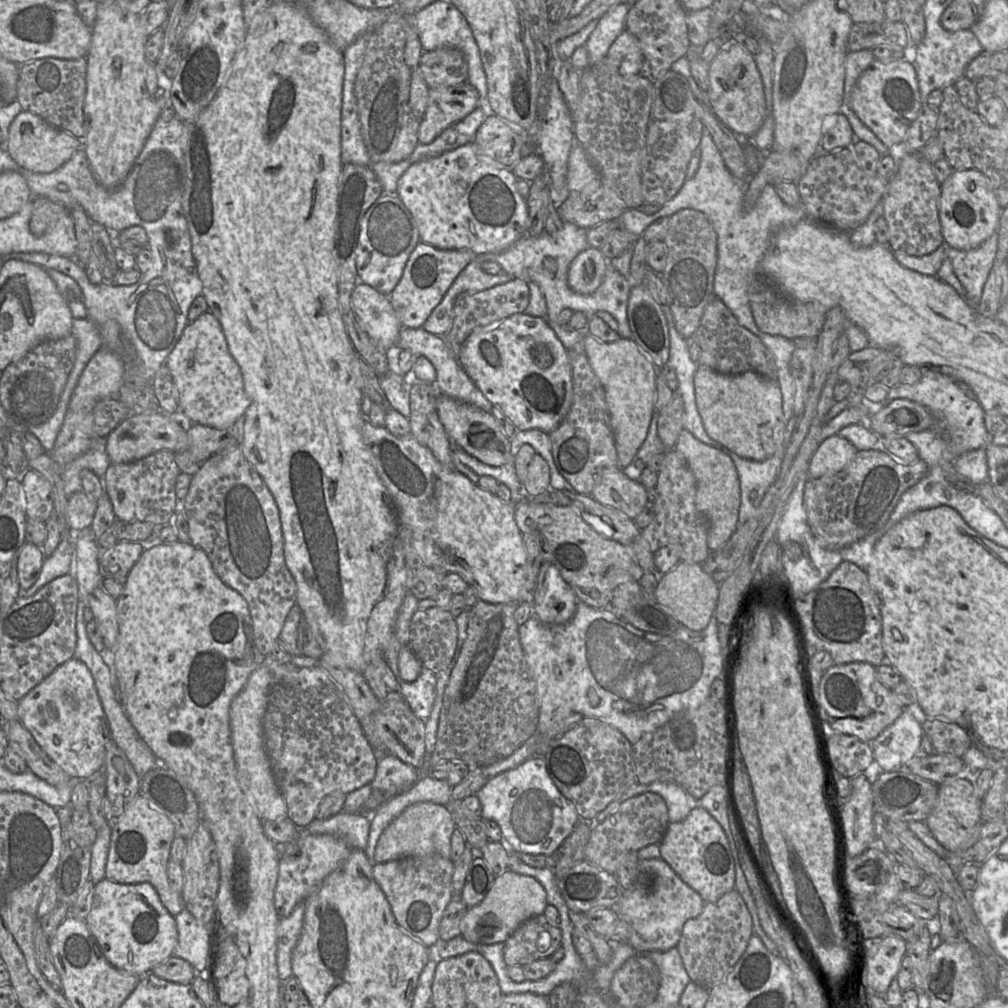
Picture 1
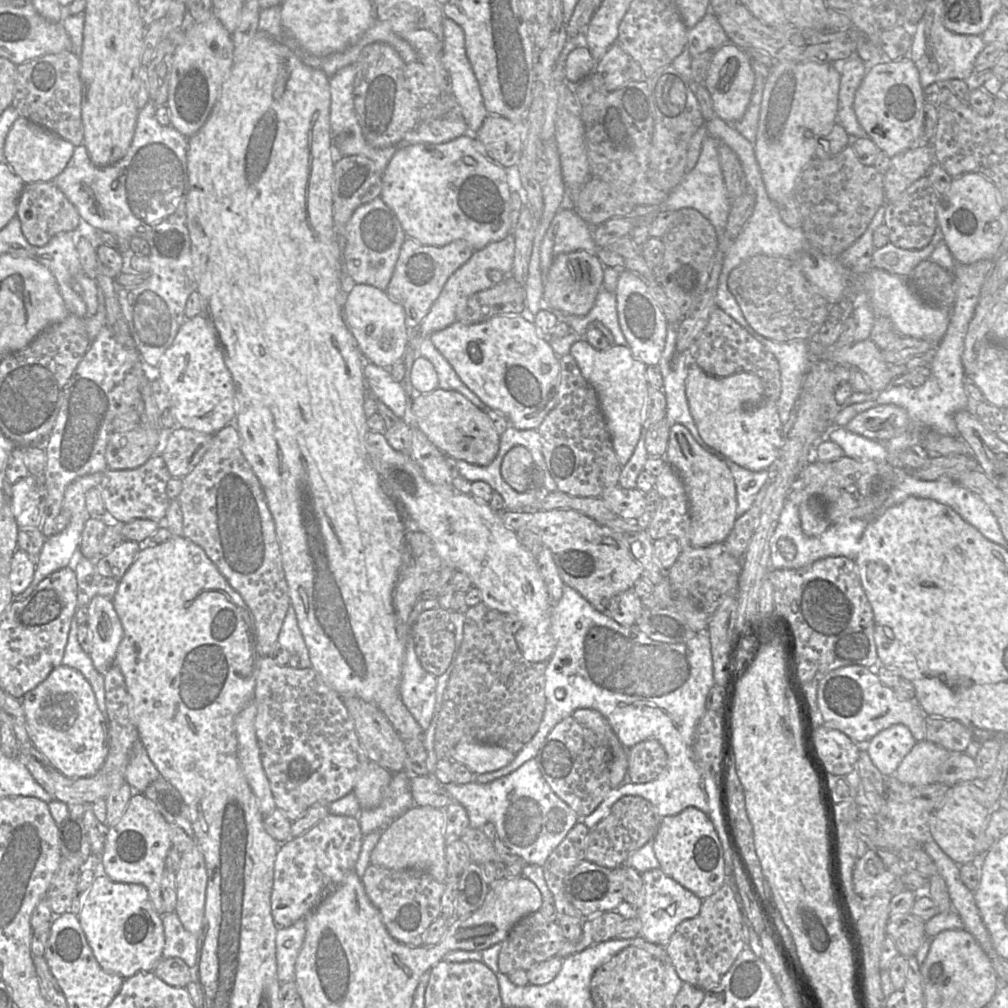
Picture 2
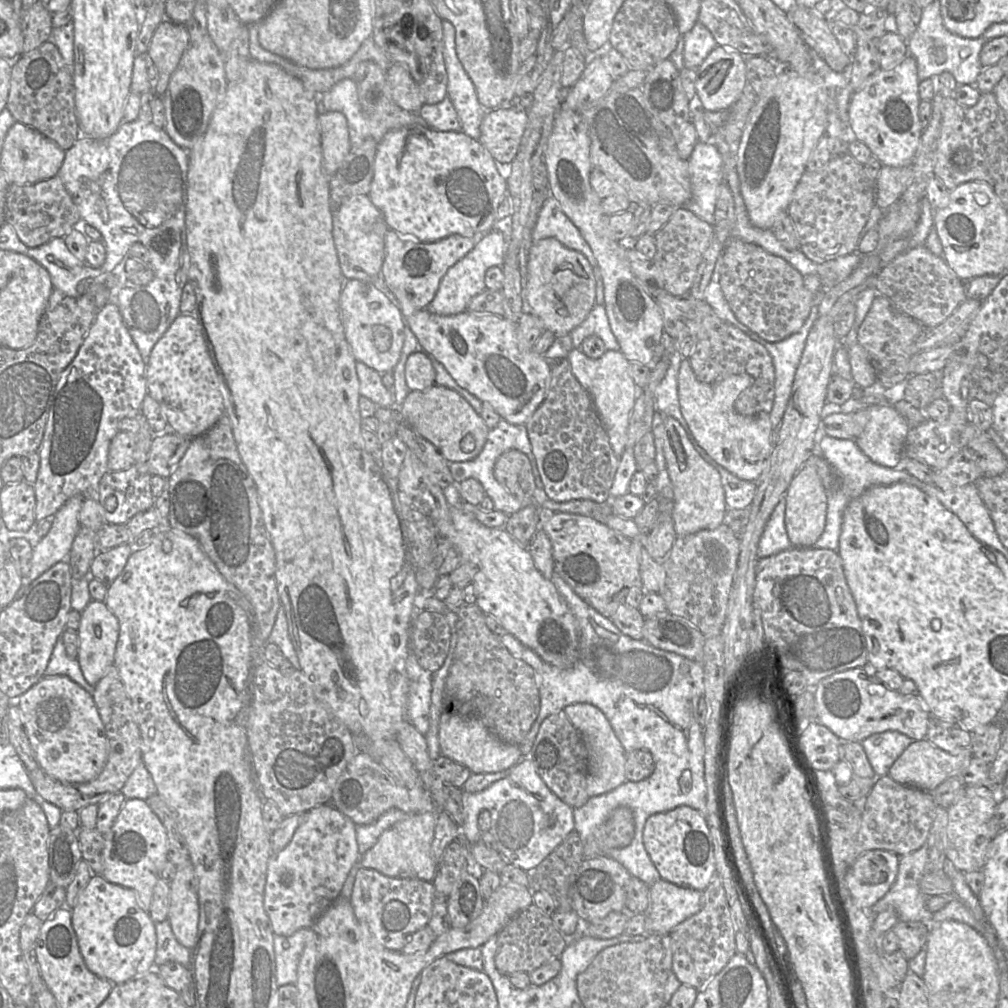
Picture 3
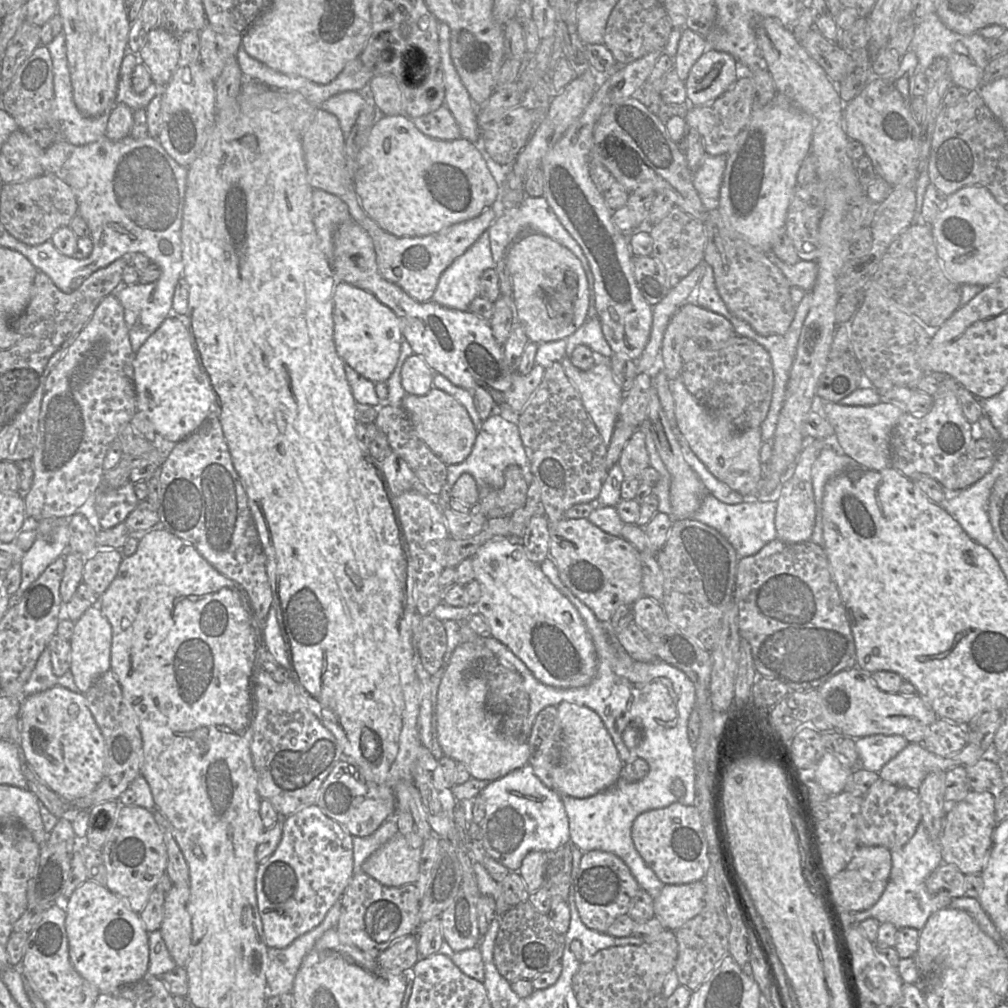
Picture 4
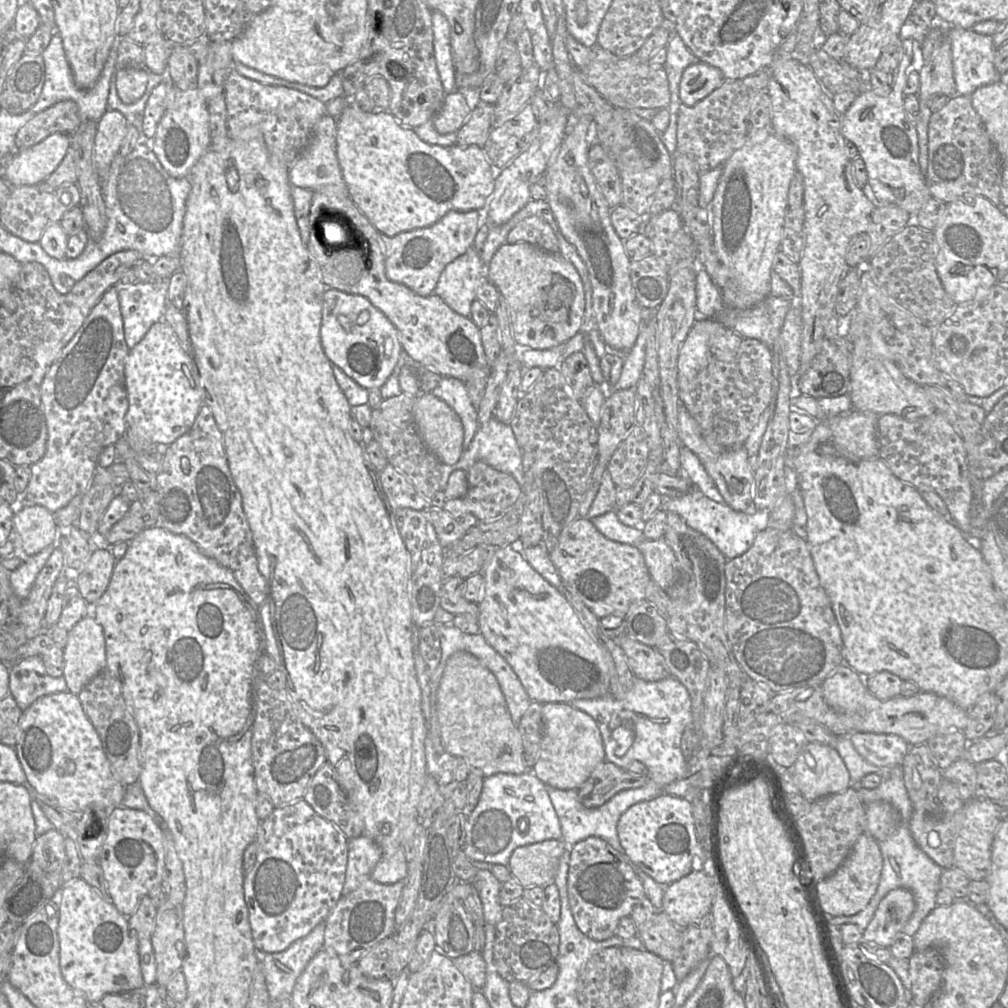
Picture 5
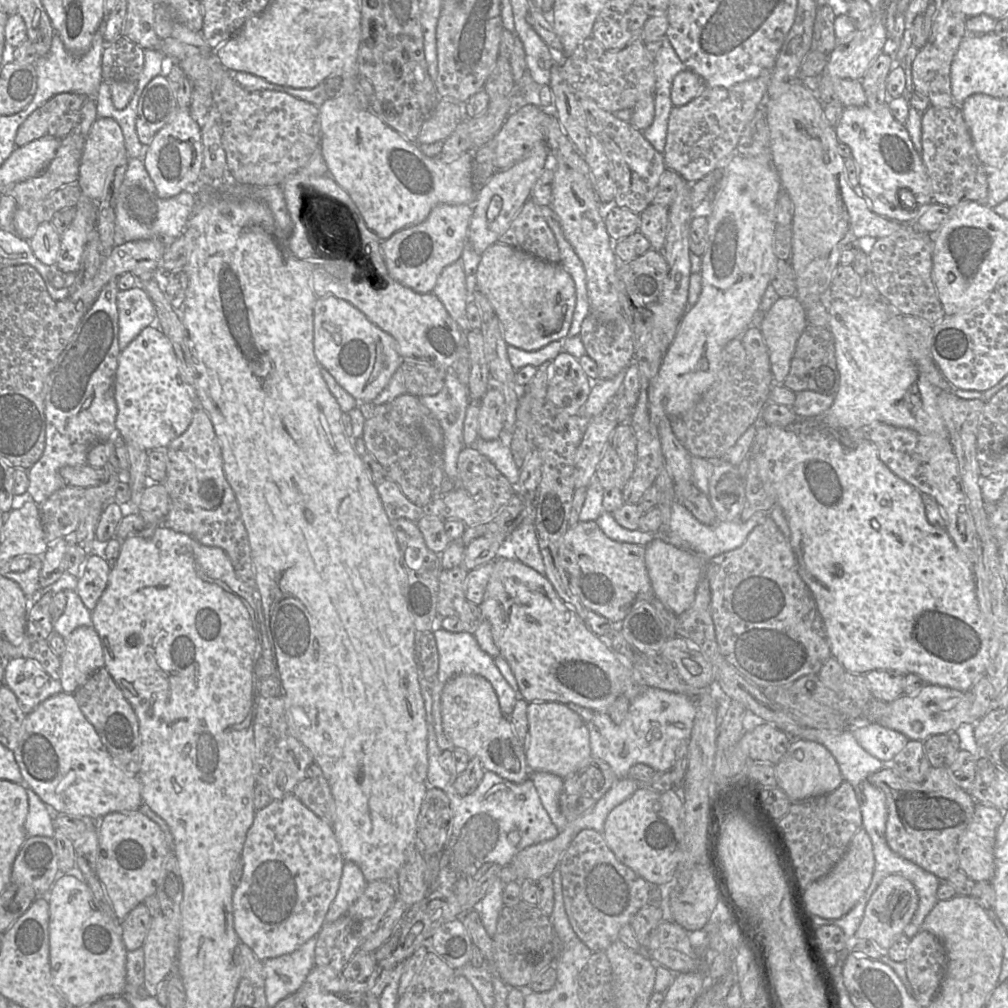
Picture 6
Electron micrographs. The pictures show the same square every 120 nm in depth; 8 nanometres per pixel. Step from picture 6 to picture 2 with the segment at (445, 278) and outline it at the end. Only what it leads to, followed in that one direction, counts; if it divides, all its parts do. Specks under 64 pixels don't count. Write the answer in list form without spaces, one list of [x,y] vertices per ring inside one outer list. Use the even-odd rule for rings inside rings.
[[[511,233],[500,241],[489,243],[482,249],[473,251],[467,262],[460,266],[446,281],[438,298],[419,324],[419,334],[429,337],[432,333],[448,327],[456,321],[458,312],[466,304],[470,296],[493,287],[494,283],[487,276],[488,270],[497,269],[505,275],[509,275],[513,266],[514,251],[515,239]]]

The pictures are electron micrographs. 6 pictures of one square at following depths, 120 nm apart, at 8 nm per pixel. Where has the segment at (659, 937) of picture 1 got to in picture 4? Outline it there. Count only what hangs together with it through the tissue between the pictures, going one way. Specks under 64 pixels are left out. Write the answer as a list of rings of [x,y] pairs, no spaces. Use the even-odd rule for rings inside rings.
[[[703,880],[665,885],[653,900],[654,915],[665,929],[676,931],[698,915],[705,905]]]

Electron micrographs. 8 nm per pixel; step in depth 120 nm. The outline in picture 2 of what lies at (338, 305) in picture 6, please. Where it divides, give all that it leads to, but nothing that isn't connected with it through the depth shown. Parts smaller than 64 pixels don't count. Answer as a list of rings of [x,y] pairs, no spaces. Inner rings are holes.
[[[352,283],[344,298],[342,311],[345,323],[366,362],[386,368],[403,358],[410,337],[405,324],[405,312],[386,291],[370,285]]]

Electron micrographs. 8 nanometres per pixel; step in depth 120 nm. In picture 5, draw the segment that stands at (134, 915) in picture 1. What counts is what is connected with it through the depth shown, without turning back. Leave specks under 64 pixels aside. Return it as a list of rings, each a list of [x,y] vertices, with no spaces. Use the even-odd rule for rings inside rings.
[[[76,878],[61,887],[62,899],[59,905],[58,938],[60,944],[60,969],[66,982],[85,997],[88,1003],[101,1000],[106,994],[122,993],[145,985],[139,955],[139,940],[129,928],[128,918],[116,906],[100,896],[97,890]]]

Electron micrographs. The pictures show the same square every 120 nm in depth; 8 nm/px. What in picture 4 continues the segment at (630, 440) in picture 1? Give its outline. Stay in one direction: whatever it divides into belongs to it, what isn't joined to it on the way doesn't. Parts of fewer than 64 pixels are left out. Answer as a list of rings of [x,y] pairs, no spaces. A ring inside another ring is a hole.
[[[564,357],[561,363],[566,376],[581,395],[582,403],[597,427],[604,444],[608,446],[619,418],[619,409],[623,398],[623,389],[614,380],[610,363],[595,364],[588,371],[582,371],[575,367],[571,363],[570,357]]]

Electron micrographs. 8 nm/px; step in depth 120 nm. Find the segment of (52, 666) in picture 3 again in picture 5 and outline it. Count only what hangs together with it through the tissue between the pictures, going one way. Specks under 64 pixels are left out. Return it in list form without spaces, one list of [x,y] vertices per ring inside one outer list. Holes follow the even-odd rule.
[[[30,656],[9,668],[9,694],[24,711],[38,698],[58,692],[67,692],[63,676],[50,676],[38,656]]]

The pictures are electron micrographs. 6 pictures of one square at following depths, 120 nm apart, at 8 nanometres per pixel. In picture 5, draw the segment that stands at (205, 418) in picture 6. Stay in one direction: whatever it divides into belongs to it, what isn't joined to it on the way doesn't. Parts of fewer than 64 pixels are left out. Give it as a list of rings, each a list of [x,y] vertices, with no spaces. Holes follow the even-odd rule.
[[[203,404],[190,430],[180,436],[178,439],[176,439],[173,443],[168,445],[167,451],[163,455],[161,468],[158,473],[156,473],[155,491],[157,493],[157,505],[159,510],[159,516],[156,525],[169,530],[172,533],[183,535],[189,538],[205,555],[216,560],[222,566],[228,568],[234,575],[236,581],[238,582],[244,593],[246,594],[246,597],[255,605],[256,609],[258,610],[258,607],[261,606],[267,600],[267,584],[264,576],[262,575],[258,567],[258,557],[252,532],[249,527],[249,523],[247,521],[245,513],[243,511],[242,496],[236,484],[234,483],[229,469],[225,447],[223,443],[223,435],[216,424],[215,418],[209,406]],[[182,458],[187,458],[190,461],[190,470],[188,473],[185,473],[182,470]]]

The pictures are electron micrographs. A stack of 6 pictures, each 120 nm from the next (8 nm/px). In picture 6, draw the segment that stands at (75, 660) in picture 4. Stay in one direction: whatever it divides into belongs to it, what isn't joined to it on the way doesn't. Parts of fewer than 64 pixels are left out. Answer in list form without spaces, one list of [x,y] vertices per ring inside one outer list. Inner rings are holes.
[[[93,626],[78,627],[65,640],[60,682],[64,692],[73,694],[91,674],[104,667],[103,648]]]

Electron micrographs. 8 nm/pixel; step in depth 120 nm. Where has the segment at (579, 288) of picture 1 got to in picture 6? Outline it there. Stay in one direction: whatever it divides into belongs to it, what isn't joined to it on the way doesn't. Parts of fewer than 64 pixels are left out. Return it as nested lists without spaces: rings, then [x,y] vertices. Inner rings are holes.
[[[496,242],[481,255],[477,270],[476,289],[494,308],[503,327],[507,345],[525,351],[536,351],[552,341],[564,340],[569,332],[576,305],[576,288],[571,275],[561,263],[551,263],[510,245]]]

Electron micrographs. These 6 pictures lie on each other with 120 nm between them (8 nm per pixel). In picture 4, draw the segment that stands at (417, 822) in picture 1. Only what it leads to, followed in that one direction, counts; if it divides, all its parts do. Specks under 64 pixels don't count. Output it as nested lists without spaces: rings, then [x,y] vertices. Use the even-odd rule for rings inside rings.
[[[397,833],[365,860],[361,870],[388,887],[415,883],[423,844],[424,840],[414,833]]]

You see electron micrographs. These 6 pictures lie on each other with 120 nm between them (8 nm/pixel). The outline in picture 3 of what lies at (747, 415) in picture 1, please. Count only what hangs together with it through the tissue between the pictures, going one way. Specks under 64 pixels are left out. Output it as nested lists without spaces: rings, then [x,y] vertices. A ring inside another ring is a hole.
[[[683,358],[678,373],[678,398],[681,413],[698,444],[719,465],[740,479],[758,482],[769,464],[774,446],[770,413],[743,416],[734,407],[737,397],[754,382],[748,374],[731,375],[716,383],[700,382],[688,358]]]

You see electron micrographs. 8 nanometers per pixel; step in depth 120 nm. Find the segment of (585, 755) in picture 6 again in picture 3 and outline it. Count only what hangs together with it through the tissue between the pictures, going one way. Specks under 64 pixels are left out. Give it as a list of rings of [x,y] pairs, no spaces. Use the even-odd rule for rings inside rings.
[[[575,703],[564,708],[572,725],[580,733],[588,755],[586,791],[589,797],[610,792],[626,781],[626,754],[604,713],[590,703]]]

